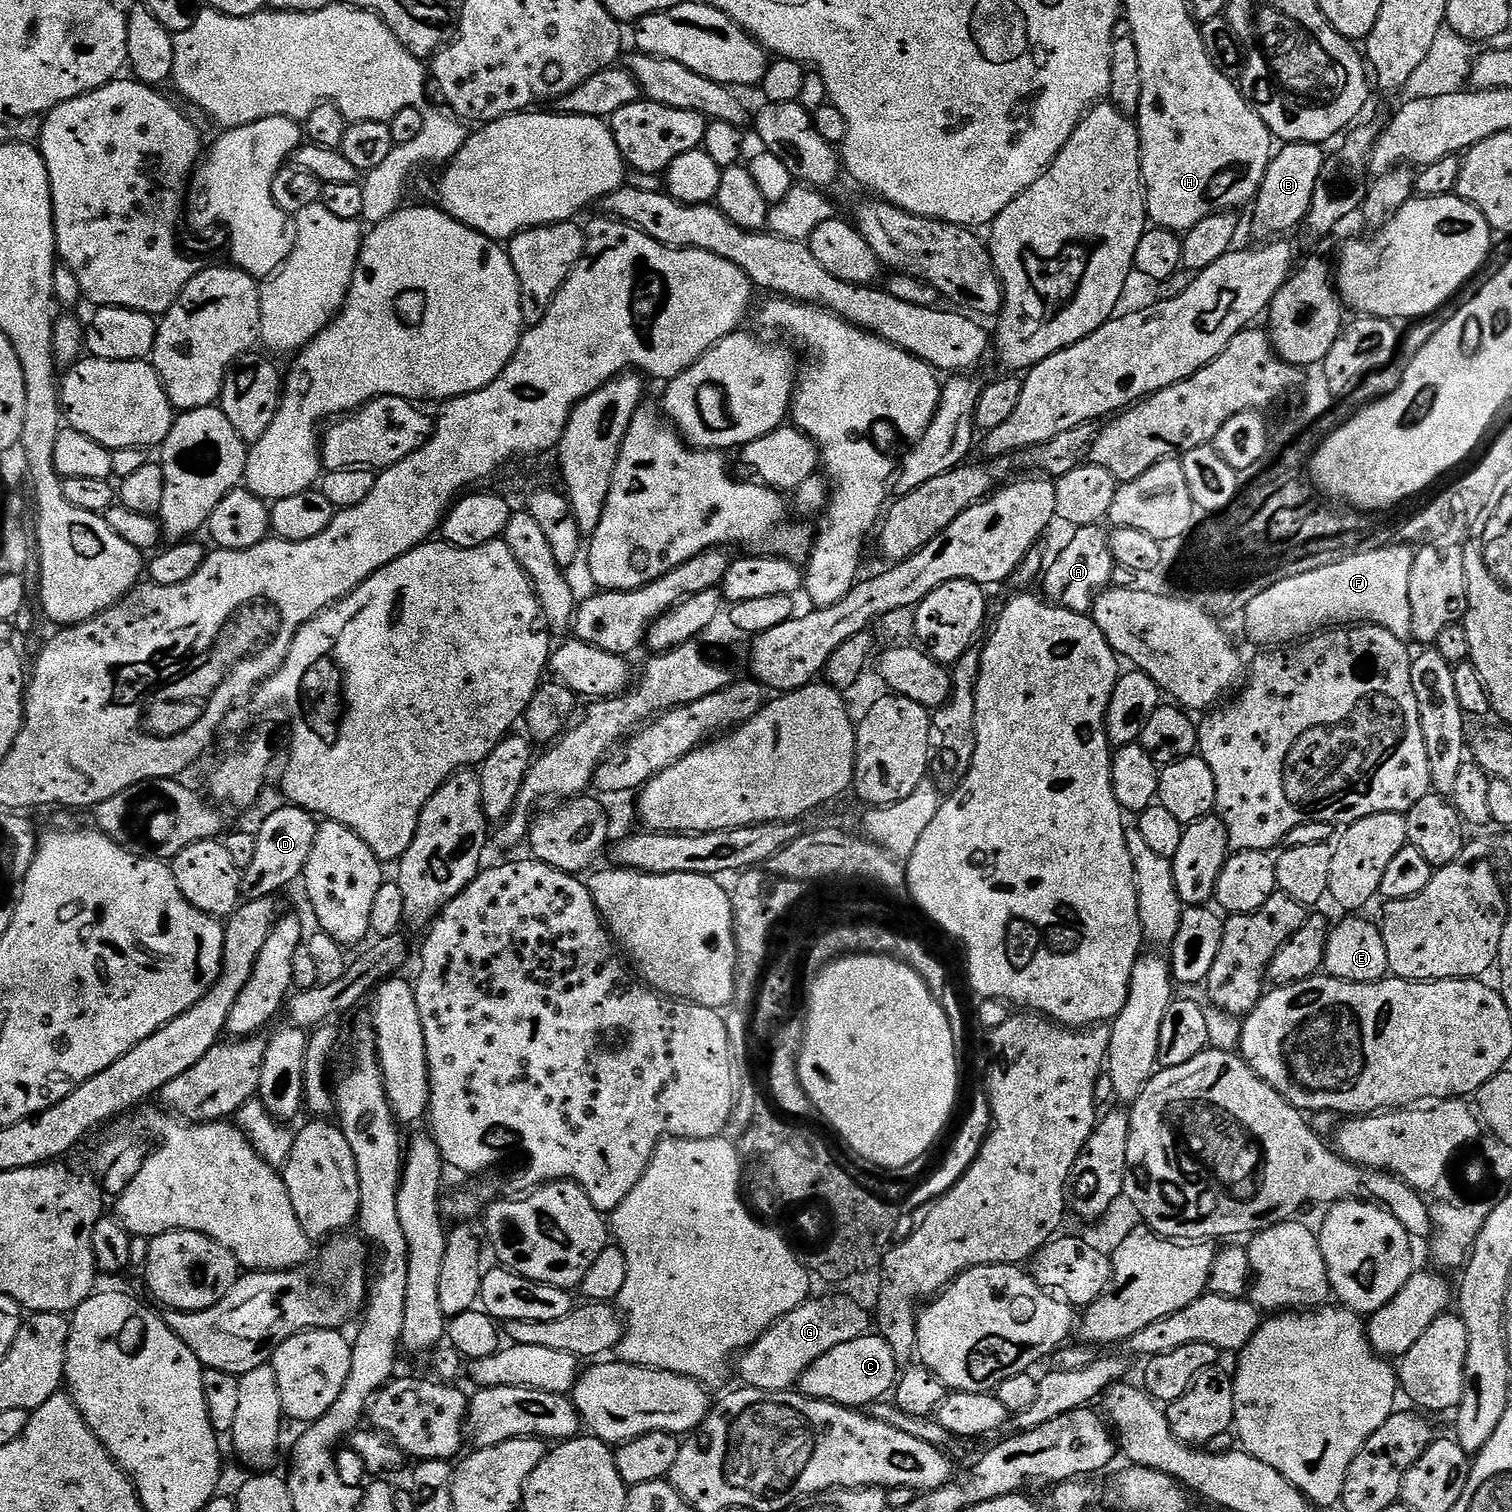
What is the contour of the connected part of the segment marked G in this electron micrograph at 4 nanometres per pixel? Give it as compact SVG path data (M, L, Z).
M824 1296L821 1300L810 1298L802 1306L790 1310L790 1314L782 1317L777 1324L771 1324L750 1347L739 1353L740 1376L745 1385L767 1392L787 1392L799 1385L802 1374L822 1358L822 1354L830 1354L834 1346L842 1346L842 1342L854 1342L854 1338L862 1338L869 1335L874 1320L868 1312L856 1300L848 1296Z

